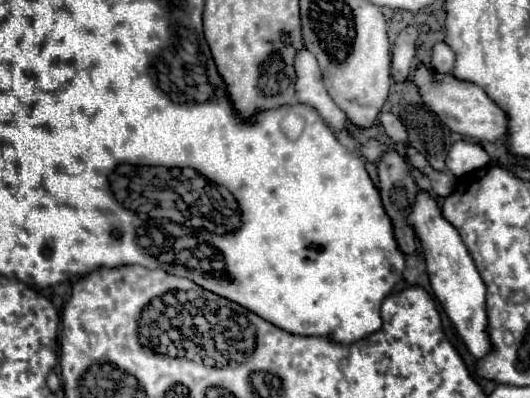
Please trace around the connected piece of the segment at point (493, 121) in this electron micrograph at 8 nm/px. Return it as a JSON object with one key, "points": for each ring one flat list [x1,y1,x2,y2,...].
{"points":[[419,65,415,71,415,83,419,87,419,91,423,91,423,101,427,103,427,107,431,111,435,111,439,115,439,119,455,133,469,137,477,143,483,141,497,141,497,139,505,139,509,133,509,119,505,115,505,111,495,105,481,87,467,83,467,81,459,81,455,79,451,73,429,73,429,69,425,65]]}

